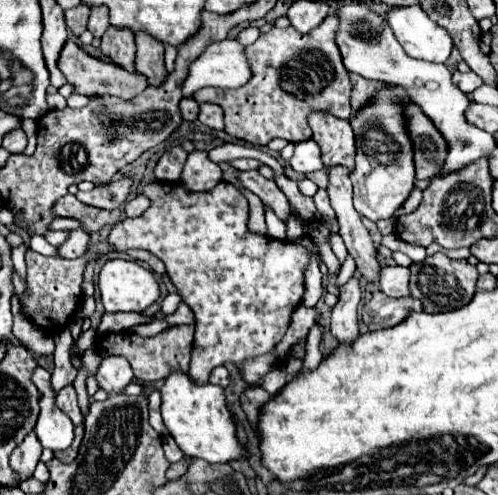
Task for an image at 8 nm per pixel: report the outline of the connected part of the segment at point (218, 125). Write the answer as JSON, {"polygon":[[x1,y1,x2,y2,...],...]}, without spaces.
{"polygon":[[200,105,200,117,198,117,206,127,210,129,216,129,216,131,222,131,224,129,224,113,222,113,222,107,218,105]]}

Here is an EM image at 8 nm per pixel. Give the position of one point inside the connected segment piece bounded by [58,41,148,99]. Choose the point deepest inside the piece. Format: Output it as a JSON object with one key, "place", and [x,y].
{"place":[89,76]}

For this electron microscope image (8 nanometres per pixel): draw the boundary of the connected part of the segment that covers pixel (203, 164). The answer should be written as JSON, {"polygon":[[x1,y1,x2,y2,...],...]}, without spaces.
{"polygon":[[194,151,188,155,188,161,184,165,178,183,186,191,200,193,214,189,214,185,218,185,220,181,222,181,222,169,208,159,206,151]]}

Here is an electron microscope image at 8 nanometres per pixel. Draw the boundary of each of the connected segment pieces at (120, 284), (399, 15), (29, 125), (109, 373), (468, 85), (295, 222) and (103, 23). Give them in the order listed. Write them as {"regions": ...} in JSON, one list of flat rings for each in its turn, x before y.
{"regions":[[[112,259,108,261,98,277,98,287,102,293,102,303,106,313,118,313,118,311,136,311,142,313,148,309,158,297,160,297,160,287,152,271,144,269,136,261,128,259]],[[420,7,392,9,386,21,410,57,430,63,446,63,450,57,454,47,450,33,422,13]],[[24,119,21,122,21,126,26,133,28,140,24,153,26,153,26,155,32,155,37,145,38,124,33,119]],[[104,357,96,373,96,379,100,389,104,389,110,395,118,395,134,379,134,373,124,357]],[[454,71,454,73,452,73,452,83,454,83,462,93,470,95,474,89,478,89,478,87,482,85,482,79,480,79,476,73,472,73,472,71,468,71,468,73]],[[292,215,286,222,286,239,287,241,294,241,303,235,307,230,307,222]],[[92,7,92,15,90,15,90,21,88,21,88,31,92,31,92,35,100,39,106,33,108,27,110,27,108,9,106,7]]]}

